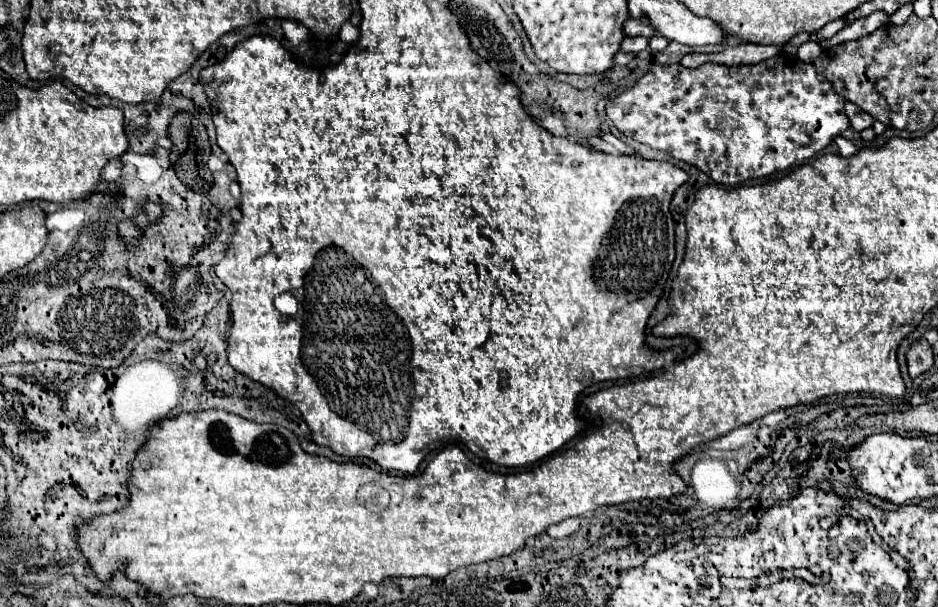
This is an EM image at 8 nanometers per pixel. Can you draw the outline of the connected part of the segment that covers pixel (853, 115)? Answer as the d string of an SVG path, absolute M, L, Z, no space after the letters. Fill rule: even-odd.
M846 102L846 114L848 114L850 124L852 124L852 128L854 128L856 132L862 132L862 130L866 130L866 128L870 128L870 126L874 124L874 118L872 118L868 112L860 110L860 108L858 108L856 104L852 104L852 102Z

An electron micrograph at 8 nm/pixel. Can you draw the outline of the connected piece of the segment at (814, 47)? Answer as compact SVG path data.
M808 40L806 44L802 44L802 46L798 48L798 58L800 58L802 62L814 62L822 52L824 52L824 50L820 48L818 42Z

